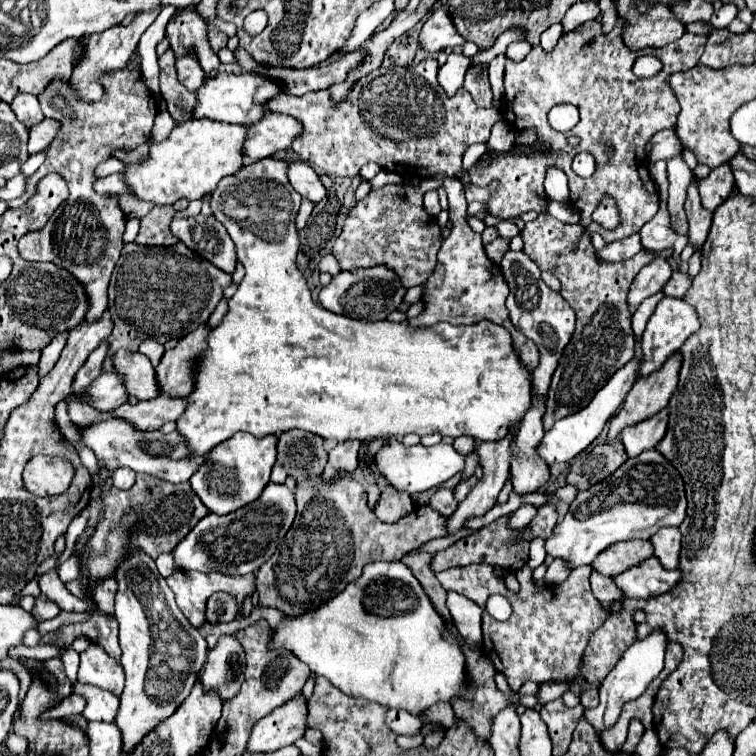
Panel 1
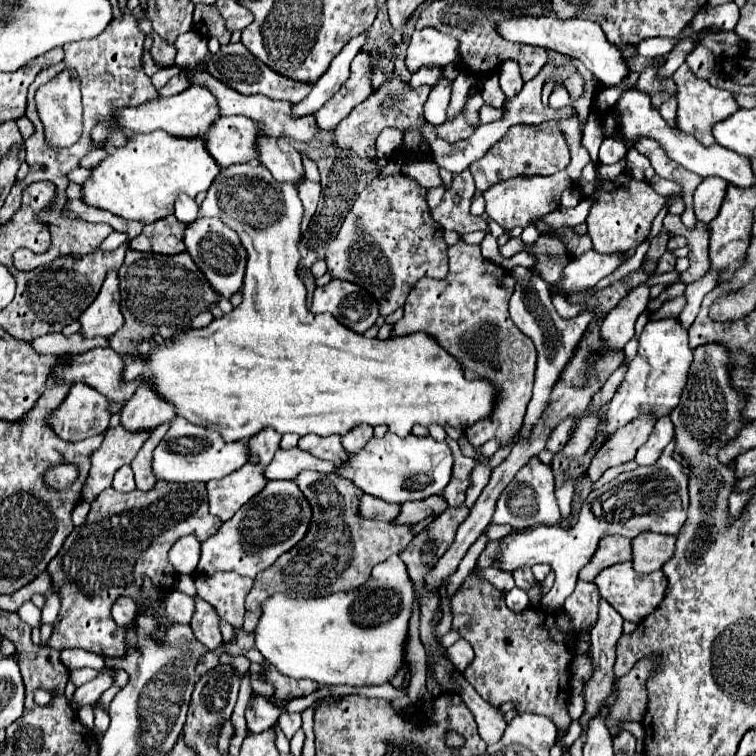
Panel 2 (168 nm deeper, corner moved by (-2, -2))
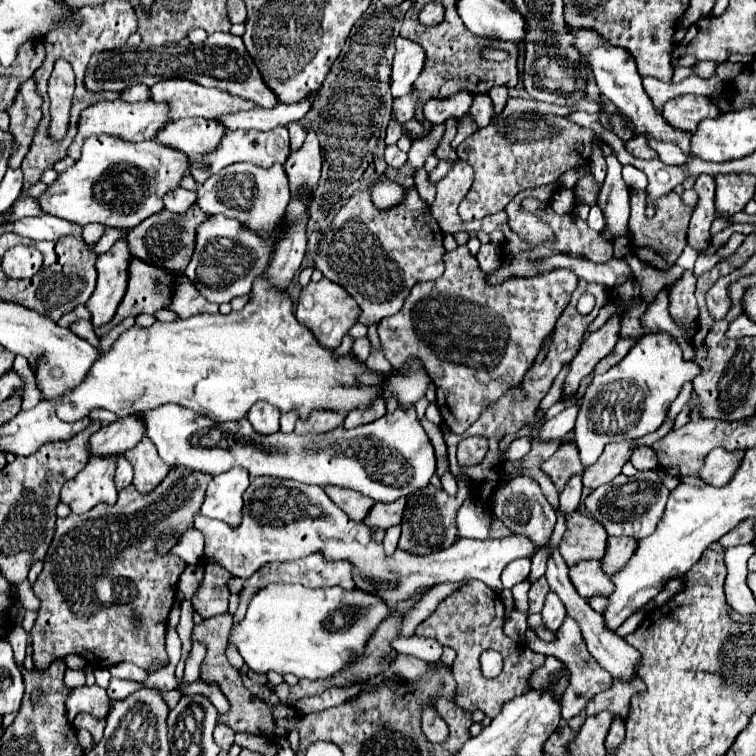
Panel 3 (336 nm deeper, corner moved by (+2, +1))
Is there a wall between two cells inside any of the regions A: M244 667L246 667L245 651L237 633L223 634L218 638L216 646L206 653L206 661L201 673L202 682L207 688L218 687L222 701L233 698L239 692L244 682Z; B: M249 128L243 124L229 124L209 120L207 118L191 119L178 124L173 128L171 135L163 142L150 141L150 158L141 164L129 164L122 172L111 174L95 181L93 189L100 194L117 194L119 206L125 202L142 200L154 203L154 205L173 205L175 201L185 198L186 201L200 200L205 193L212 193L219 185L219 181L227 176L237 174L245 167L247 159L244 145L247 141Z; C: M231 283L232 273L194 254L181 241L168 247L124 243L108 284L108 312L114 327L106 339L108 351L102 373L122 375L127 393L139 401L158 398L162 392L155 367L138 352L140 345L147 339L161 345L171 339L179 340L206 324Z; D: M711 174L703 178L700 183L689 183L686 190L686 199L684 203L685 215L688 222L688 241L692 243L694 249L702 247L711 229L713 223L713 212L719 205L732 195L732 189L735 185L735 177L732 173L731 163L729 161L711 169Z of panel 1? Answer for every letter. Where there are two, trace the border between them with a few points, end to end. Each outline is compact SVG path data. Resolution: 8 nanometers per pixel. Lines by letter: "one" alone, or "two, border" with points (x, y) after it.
A: one
B: two, border (123, 172), (125, 182), (131, 192), (138, 198)
C: two, border (137, 352), (119, 349), (114, 354), (112, 360), (116, 372)
D: two, border (698, 185), (699, 200), (711, 213)

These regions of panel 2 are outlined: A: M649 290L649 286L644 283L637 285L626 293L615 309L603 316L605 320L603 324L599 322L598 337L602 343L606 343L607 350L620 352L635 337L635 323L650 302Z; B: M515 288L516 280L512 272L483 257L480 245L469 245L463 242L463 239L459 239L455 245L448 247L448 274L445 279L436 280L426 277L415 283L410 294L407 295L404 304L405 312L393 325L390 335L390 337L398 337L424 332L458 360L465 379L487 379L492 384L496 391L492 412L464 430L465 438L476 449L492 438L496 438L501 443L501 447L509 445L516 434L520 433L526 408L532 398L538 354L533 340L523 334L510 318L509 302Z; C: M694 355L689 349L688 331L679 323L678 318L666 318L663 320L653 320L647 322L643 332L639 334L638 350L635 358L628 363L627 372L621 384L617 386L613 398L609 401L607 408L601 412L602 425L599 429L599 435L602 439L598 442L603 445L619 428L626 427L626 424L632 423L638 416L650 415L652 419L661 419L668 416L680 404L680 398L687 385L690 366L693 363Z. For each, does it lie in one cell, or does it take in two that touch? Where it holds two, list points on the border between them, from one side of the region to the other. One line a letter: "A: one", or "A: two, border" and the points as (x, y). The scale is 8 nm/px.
A: one
B: one
C: one

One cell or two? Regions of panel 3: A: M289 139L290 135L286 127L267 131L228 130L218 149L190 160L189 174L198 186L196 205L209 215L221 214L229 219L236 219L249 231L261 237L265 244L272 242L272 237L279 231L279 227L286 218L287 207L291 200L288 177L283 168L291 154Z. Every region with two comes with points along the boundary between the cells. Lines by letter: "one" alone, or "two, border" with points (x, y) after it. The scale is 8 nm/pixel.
A: two, border (282, 166), (275, 163), (263, 168), (248, 161), (232, 162), (207, 177), (198, 186)

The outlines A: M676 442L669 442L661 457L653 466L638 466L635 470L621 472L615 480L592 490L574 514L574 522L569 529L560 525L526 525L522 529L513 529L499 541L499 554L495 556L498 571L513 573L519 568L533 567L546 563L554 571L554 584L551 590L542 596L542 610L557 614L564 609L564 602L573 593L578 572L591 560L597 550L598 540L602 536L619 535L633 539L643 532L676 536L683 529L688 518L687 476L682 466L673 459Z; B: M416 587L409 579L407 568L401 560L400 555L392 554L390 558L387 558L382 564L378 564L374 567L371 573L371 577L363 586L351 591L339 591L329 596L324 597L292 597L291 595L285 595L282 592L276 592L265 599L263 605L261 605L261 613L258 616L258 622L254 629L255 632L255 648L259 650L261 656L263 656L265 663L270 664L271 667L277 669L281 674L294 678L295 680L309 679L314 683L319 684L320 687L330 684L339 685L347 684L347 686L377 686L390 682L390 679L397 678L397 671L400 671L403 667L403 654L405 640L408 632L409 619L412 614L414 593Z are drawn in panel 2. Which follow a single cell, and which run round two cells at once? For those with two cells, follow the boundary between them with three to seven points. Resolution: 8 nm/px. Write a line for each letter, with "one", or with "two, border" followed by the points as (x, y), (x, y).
A: one
B: one

